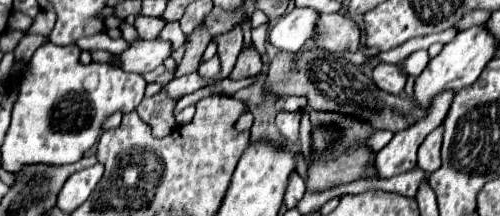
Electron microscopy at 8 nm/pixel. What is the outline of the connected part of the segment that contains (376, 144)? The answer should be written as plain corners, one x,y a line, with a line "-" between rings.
377,130
377,134
375,136
371,136
371,140
369,140
369,148
373,148
375,152
379,152
387,142
391,142
391,138
393,138
393,132
391,130

